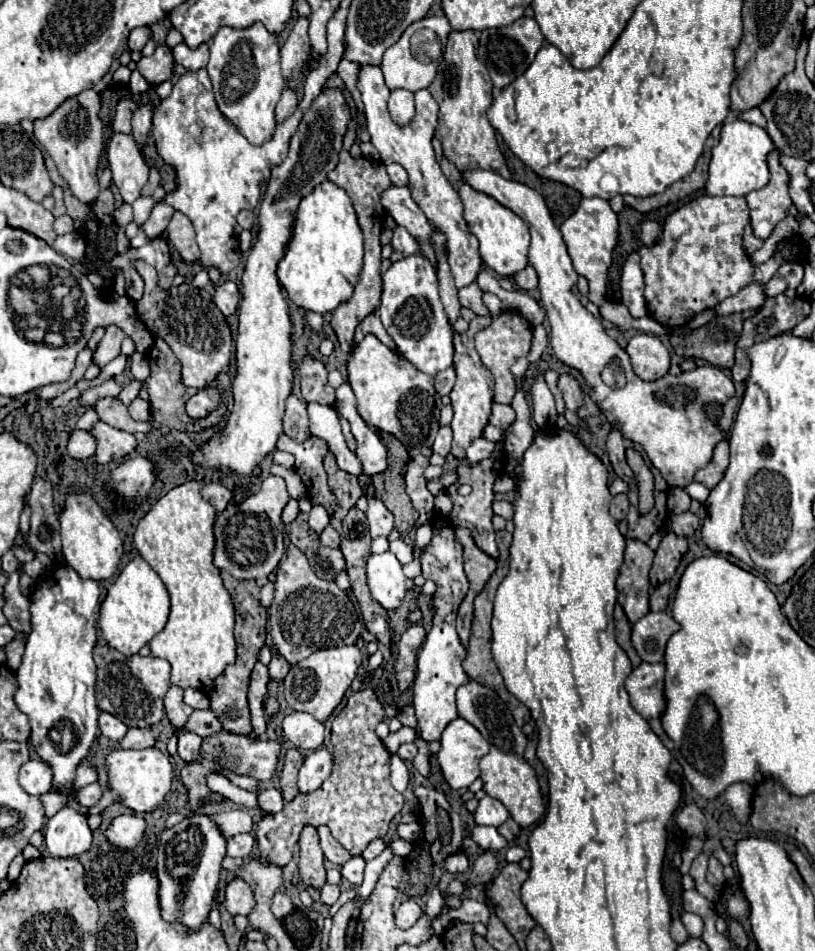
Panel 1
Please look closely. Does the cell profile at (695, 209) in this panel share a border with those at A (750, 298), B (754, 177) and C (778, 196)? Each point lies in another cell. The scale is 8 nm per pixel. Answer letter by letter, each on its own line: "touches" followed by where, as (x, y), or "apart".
A: touches (739, 291)
B: touches (724, 195)
C: touches (748, 209)

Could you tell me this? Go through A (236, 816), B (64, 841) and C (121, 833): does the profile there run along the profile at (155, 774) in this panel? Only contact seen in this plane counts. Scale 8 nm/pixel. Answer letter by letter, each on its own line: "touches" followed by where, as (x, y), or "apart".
A: apart
B: touches (64, 807)
C: touches (137, 814)

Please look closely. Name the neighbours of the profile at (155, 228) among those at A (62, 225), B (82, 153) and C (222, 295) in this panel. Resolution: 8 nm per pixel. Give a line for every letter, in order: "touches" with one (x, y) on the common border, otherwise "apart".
A: apart
B: apart
C: apart

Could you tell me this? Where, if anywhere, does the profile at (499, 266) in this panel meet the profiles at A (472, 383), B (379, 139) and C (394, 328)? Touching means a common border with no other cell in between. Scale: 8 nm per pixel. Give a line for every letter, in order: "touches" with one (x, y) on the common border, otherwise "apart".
A: apart
B: touches (468, 226)
C: apart

